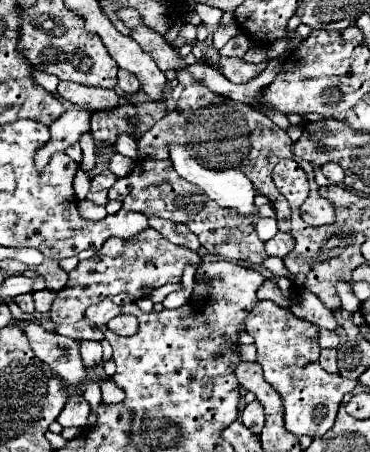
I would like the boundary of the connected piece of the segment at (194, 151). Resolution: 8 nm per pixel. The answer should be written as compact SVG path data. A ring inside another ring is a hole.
M177 71L177 81L183 85L183 93L177 101L177 107L171 113L167 113L161 121L157 121L139 139L139 157L167 159L169 143L181 143L189 151L189 155L193 155L203 167L243 171L251 179L255 189L271 201L271 205L275 207L275 213L277 213L279 231L287 233L291 229L289 205L287 205L287 199L283 195L279 195L279 191L271 179L271 171L279 159L290 158L297 161L306 172L311 192L311 195L305 199L305 203L301 205L301 217L309 225L325 225L325 223L333 221L333 217L335 217L333 205L317 193L319 185L315 182L315 171L313 171L311 163L295 157L291 151L293 141L283 129L279 129L267 115L253 109L251 105L245 105L245 103L233 101L233 99L225 99L225 97L209 91L203 83L195 81L189 71ZM243 135L245 135L245 143L227 143L229 139L243 137Z

